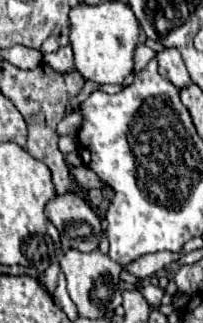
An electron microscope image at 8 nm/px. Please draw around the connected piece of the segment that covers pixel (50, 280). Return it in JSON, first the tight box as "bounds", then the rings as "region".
{"bounds":[39,263,59,293],"region":[[[51,263],[51,267],[39,277],[39,281],[45,285],[49,293],[53,293],[57,287],[57,275],[59,275],[59,263]]]}

